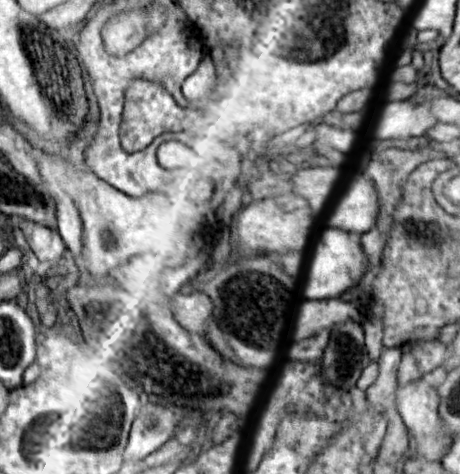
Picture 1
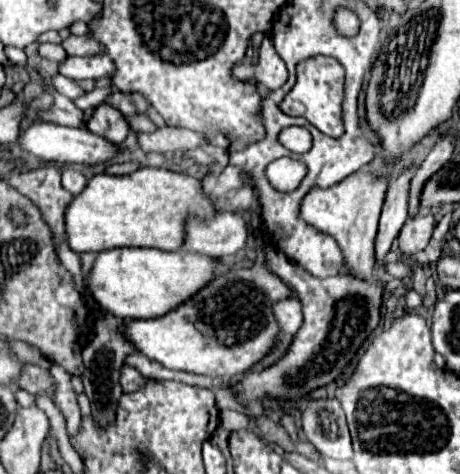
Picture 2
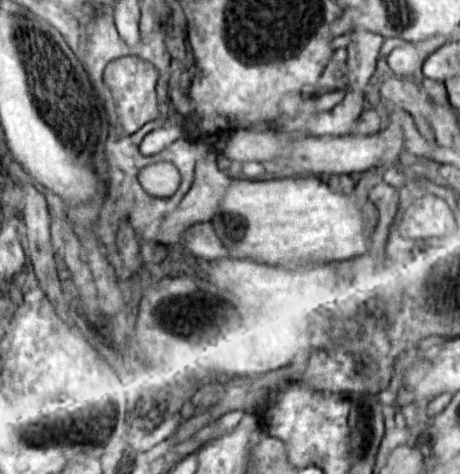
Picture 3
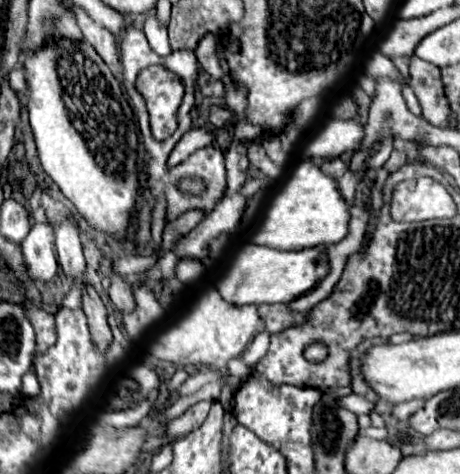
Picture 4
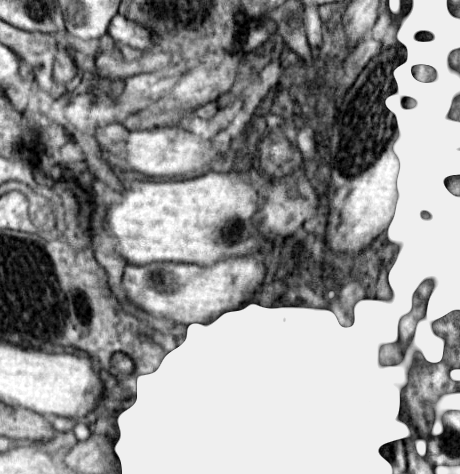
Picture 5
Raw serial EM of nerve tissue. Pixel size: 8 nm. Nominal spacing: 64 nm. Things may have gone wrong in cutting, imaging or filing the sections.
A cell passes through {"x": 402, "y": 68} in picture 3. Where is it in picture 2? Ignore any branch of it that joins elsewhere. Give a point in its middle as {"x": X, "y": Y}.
{"x": 54, "y": 53}

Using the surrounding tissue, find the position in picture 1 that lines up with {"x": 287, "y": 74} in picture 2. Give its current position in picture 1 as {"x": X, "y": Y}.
{"x": 183, "y": 90}

